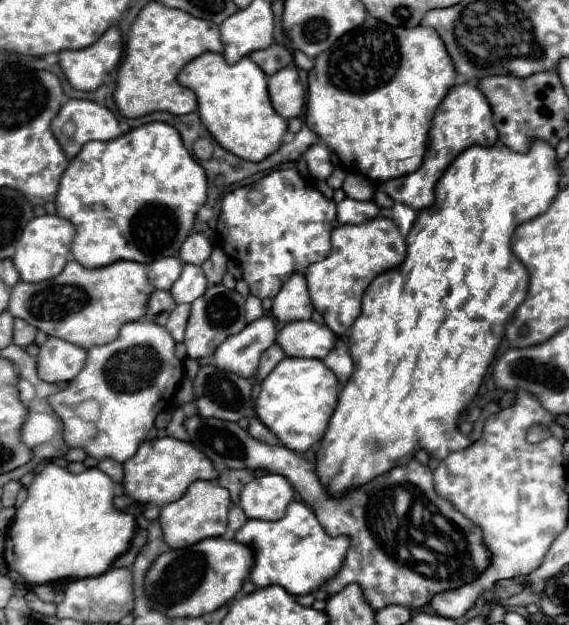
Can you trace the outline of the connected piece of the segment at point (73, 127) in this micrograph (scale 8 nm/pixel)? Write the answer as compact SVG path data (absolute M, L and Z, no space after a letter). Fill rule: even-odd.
M69 99L61 107L57 117L51 121L51 131L55 139L59 141L61 149L65 151L67 159L73 159L87 141L111 141L121 135L115 115L107 107L101 107L99 103L89 101L89 99Z

